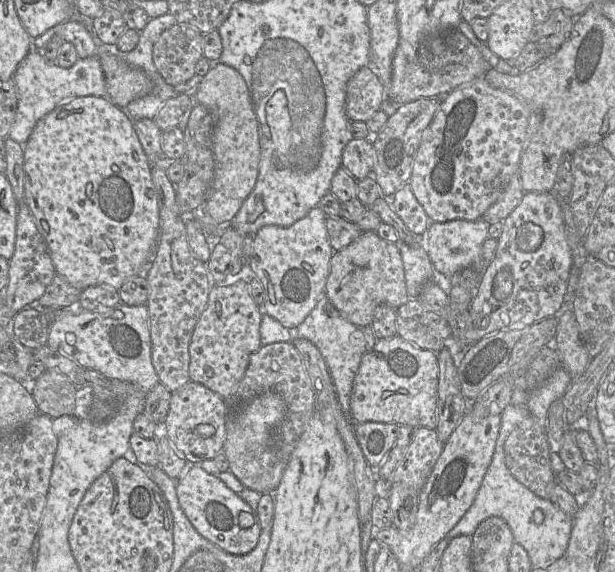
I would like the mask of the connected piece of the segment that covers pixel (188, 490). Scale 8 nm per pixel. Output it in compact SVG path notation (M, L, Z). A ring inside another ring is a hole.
M186 464L182 477L175 481L180 507L201 536L233 555L244 555L255 548L262 530L256 511L219 478L207 473L199 465ZM241 512L251 514L256 522L249 528L242 528L239 525Z

